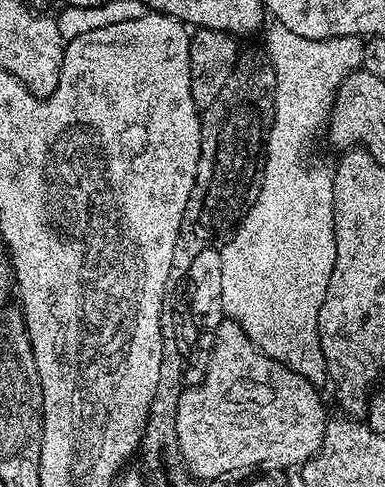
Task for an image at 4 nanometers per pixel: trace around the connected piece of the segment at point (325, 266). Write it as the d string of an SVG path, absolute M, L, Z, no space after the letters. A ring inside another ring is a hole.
M273 21L267 27L268 35L265 36L263 45L266 47L270 60L274 64L276 73L276 92L274 104L274 116L272 117L272 127L268 130L265 143L265 156L262 160L262 175L260 177L260 191L256 201L252 203L249 210L243 211L238 225L231 238L225 241L220 255L222 256L222 308L225 315L231 321L237 322L246 332L246 336L255 346L260 347L260 351L274 360L283 362L289 366L295 374L300 374L308 379L309 382L319 383L319 378L325 377L324 353L320 347L320 333L318 332L318 312L322 308L322 300L326 300L326 288L330 284L330 272L334 272L334 256L336 255L336 245L334 244L334 188L332 187L332 170L324 166L312 166L308 159L308 141L315 136L316 132L325 127L332 108L332 103L336 101L336 89L344 83L345 78L353 70L360 66L364 42L359 37L354 38L327 38L326 40L306 40L306 36L298 36L295 32L290 32L281 22Z

